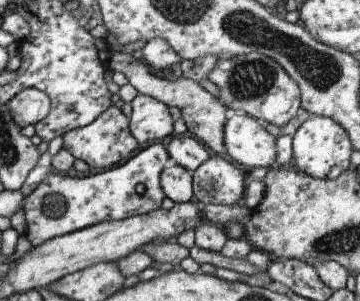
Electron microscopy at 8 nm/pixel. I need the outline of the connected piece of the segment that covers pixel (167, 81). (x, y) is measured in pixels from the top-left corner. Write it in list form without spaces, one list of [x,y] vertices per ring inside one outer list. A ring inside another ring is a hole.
[[[120,51],[112,53],[110,65],[113,72],[123,72],[128,82],[139,93],[152,96],[168,107],[177,106],[181,110],[182,118],[188,128],[187,133],[209,146],[217,155],[225,154],[224,126],[231,111],[215,95],[203,89],[197,81],[183,75],[180,78],[174,78],[170,75],[155,73],[148,64],[142,64],[139,59],[134,60],[129,53]]]

